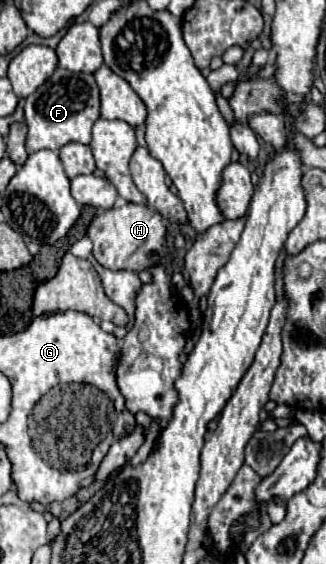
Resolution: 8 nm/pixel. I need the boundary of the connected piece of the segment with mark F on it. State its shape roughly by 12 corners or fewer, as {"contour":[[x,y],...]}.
{"contour":[[56,68],[26,98],[28,152],[88,144],[94,76]]}

